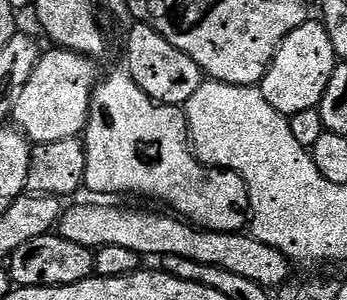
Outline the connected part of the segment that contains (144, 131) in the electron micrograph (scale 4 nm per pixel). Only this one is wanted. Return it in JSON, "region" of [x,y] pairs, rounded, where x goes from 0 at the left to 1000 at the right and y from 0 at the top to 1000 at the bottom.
{"region":[[[366,240],[349,247],[326,247],[314,263],[294,270],[280,297],[268,303],[268,330],[262,333],[262,360],[256,363],[256,413],[239,437],[239,470],[245,480],[245,517],[251,520],[251,560],[245,563],[242,630],[259,633],[268,647],[432,647],[452,670],[467,673],[476,687],[490,687],[501,717],[519,720],[530,737],[582,763],[617,767],[620,773],[654,773],[657,780],[680,780],[709,763],[712,743],[720,737],[718,710],[718,643],[706,623],[706,607],[695,597],[695,583],[671,567],[631,567],[582,553],[568,537],[556,490],[545,467],[545,403],[533,397],[530,363],[519,353],[473,353],[455,340],[441,340],[412,307],[412,293],[401,293],[401,280],[389,280],[389,267]]]}

